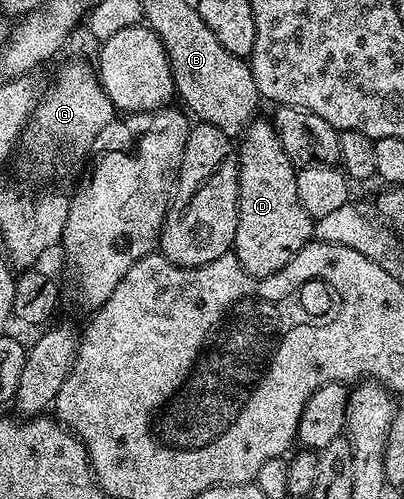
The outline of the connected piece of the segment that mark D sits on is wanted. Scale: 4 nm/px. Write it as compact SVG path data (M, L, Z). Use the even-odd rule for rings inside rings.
M273 120L251 121L241 134L237 151L238 222L232 252L248 275L267 277L284 268L312 240L315 218L300 207L296 195L296 166L284 155Z

